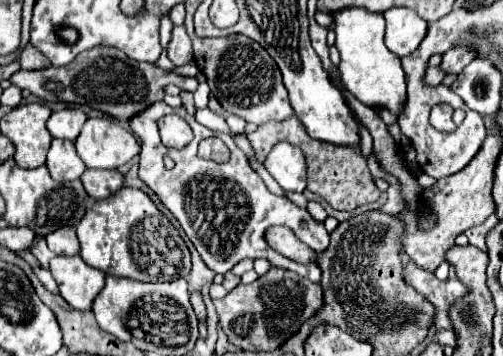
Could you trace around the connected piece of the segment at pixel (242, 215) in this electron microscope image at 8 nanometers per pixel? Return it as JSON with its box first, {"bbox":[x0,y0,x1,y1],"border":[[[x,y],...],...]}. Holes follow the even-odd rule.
{"bbox":[129,102,329,284],"border":[[[155,102],[147,110],[131,116],[129,126],[141,138],[139,178],[157,194],[161,204],[177,218],[177,222],[181,224],[181,228],[185,230],[185,234],[189,236],[189,240],[193,242],[197,252],[201,254],[203,262],[213,272],[225,274],[239,260],[245,260],[245,258],[253,258],[253,260],[255,258],[265,258],[265,260],[271,262],[271,266],[299,272],[299,276],[305,276],[311,282],[319,284],[321,270],[315,264],[297,264],[297,262],[281,256],[279,252],[275,252],[265,242],[265,230],[271,228],[271,226],[279,226],[279,224],[287,226],[287,228],[293,230],[293,234],[301,242],[305,242],[315,252],[323,252],[329,246],[329,232],[325,230],[323,222],[317,222],[315,218],[311,218],[311,214],[305,208],[299,208],[297,204],[293,204],[285,196],[271,194],[267,190],[265,182],[259,178],[259,174],[249,166],[249,160],[243,154],[243,150],[235,146],[233,138],[221,136],[223,142],[231,150],[231,158],[229,158],[227,164],[217,164],[217,162],[199,158],[197,156],[197,144],[203,138],[215,136],[215,132],[205,128],[205,126],[201,126],[201,124],[197,124],[197,120],[193,116],[187,116],[187,112],[183,108],[171,108],[165,102]],[[167,114],[181,114],[183,120],[189,122],[189,126],[191,126],[191,130],[195,134],[195,138],[181,150],[167,148],[161,142],[157,120],[167,116]],[[165,154],[171,156],[173,168],[167,168],[163,164]],[[209,180],[213,180],[213,190],[215,192],[207,192],[207,190],[211,190]],[[229,184],[231,184],[231,190],[227,190]],[[187,200],[189,200],[189,212],[187,212]],[[211,214],[213,214],[213,226],[201,226],[201,222],[211,220]]]}

